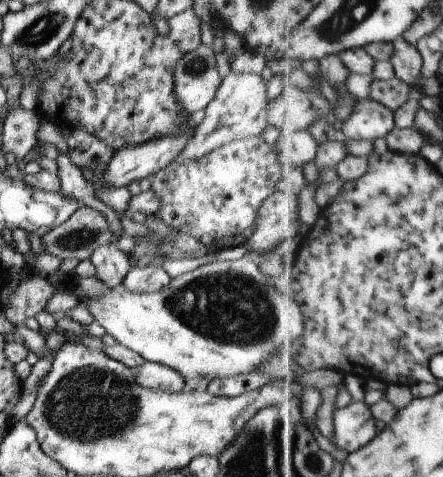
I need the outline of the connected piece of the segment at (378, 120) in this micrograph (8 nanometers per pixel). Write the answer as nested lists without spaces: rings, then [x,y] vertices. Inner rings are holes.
[[[360,99],[354,114],[339,127],[347,140],[387,139],[397,128],[396,114],[378,100]]]

